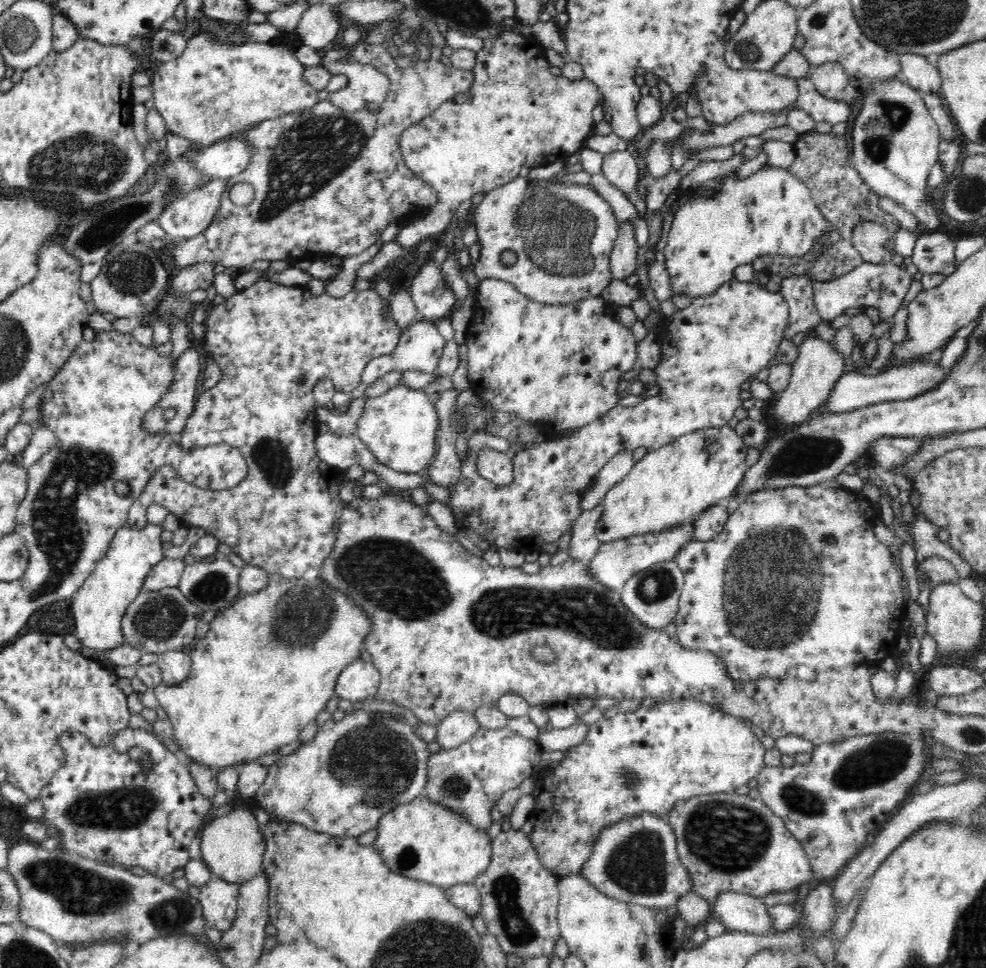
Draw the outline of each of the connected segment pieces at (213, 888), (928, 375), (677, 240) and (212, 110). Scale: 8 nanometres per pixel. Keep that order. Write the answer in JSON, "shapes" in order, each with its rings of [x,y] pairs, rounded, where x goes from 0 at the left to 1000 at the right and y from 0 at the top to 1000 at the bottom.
{"shapes":[[[[215,904],[211,911],[203,916],[201,931],[205,935],[205,945],[207,945],[207,957],[209,961],[219,960],[220,962],[231,962],[235,959],[235,954],[240,945],[242,927],[242,913],[234,912],[227,908]]],[[[938,374],[922,379],[904,380],[903,384],[887,388],[878,388],[868,383],[862,383],[854,386],[848,393],[839,415],[832,420],[841,427],[854,427],[866,426],[870,421],[892,417],[892,415],[921,413],[947,401],[952,395],[955,395],[960,384],[961,382],[957,382],[952,376]]],[[[777,174],[769,176],[765,182],[757,186],[738,184],[730,196],[726,196],[718,205],[706,205],[694,211],[680,235],[680,244],[673,256],[673,272],[678,281],[683,304],[694,304],[704,309],[720,306],[732,293],[744,285],[746,277],[754,273],[763,273],[773,264],[793,263],[813,265],[824,263],[824,258],[842,240],[847,237],[826,209],[825,198],[807,181],[803,182],[795,174]]],[[[286,33],[274,44],[249,43],[243,48],[222,45],[209,35],[191,37],[185,57],[158,68],[154,77],[154,97],[158,114],[167,125],[170,136],[193,146],[197,152],[210,152],[234,139],[248,138],[268,124],[292,120],[316,112],[324,103],[322,93],[308,83],[308,68],[298,59],[301,37]]]]}

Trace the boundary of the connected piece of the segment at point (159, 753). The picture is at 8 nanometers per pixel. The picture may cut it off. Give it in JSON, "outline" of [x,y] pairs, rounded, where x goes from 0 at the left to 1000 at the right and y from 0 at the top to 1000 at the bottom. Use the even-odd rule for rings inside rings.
{"outline":[[[132,751],[106,772],[93,771],[85,758],[74,754],[64,757],[57,765],[65,776],[66,787],[51,808],[45,810],[40,825],[45,834],[43,846],[58,857],[62,876],[103,892],[142,895],[163,906],[174,904],[176,899],[185,899],[191,893],[194,888],[191,874],[206,855],[215,824],[209,824],[201,816],[191,788],[182,779],[176,779],[149,754]],[[148,787],[151,792],[146,794]]]}

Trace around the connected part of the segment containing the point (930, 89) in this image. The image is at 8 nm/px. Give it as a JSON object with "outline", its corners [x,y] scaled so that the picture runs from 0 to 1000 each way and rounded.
{"outline":[[[912,57],[914,79],[919,86],[936,98],[950,97],[954,93],[954,79],[949,72],[949,62],[935,57]]]}

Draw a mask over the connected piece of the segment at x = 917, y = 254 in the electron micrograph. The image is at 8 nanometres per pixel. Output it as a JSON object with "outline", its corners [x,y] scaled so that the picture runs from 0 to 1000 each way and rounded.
{"outline":[[[948,238],[938,240],[938,242],[930,244],[928,252],[927,262],[921,270],[926,271],[935,283],[957,283],[960,286],[970,279],[970,268],[968,268],[970,249],[966,248],[961,242]]]}

